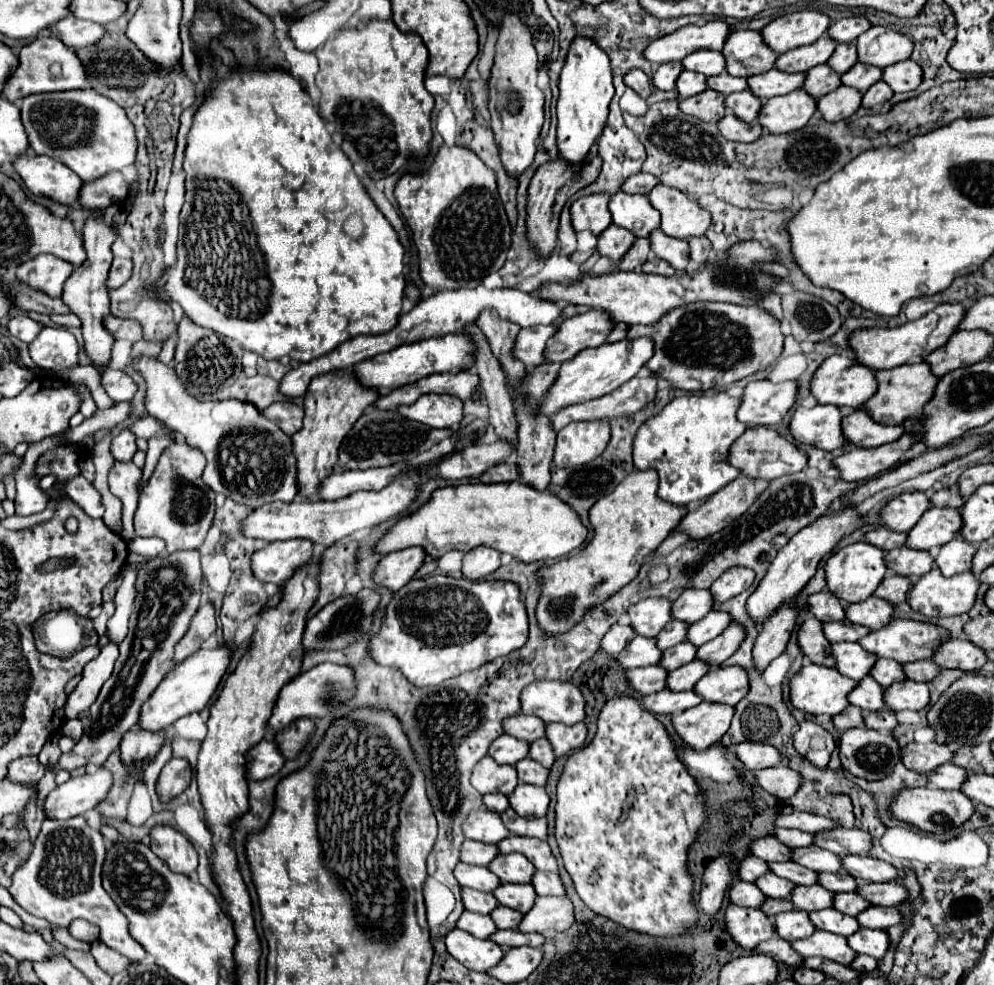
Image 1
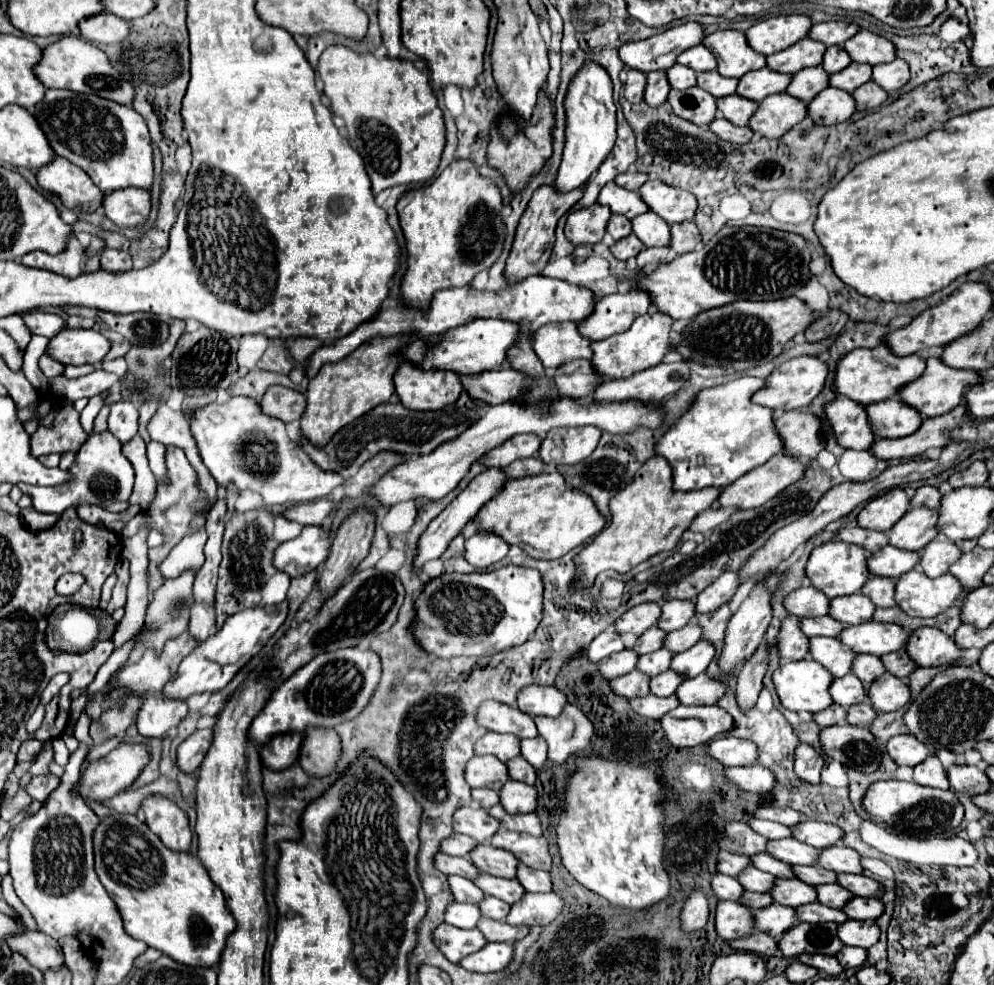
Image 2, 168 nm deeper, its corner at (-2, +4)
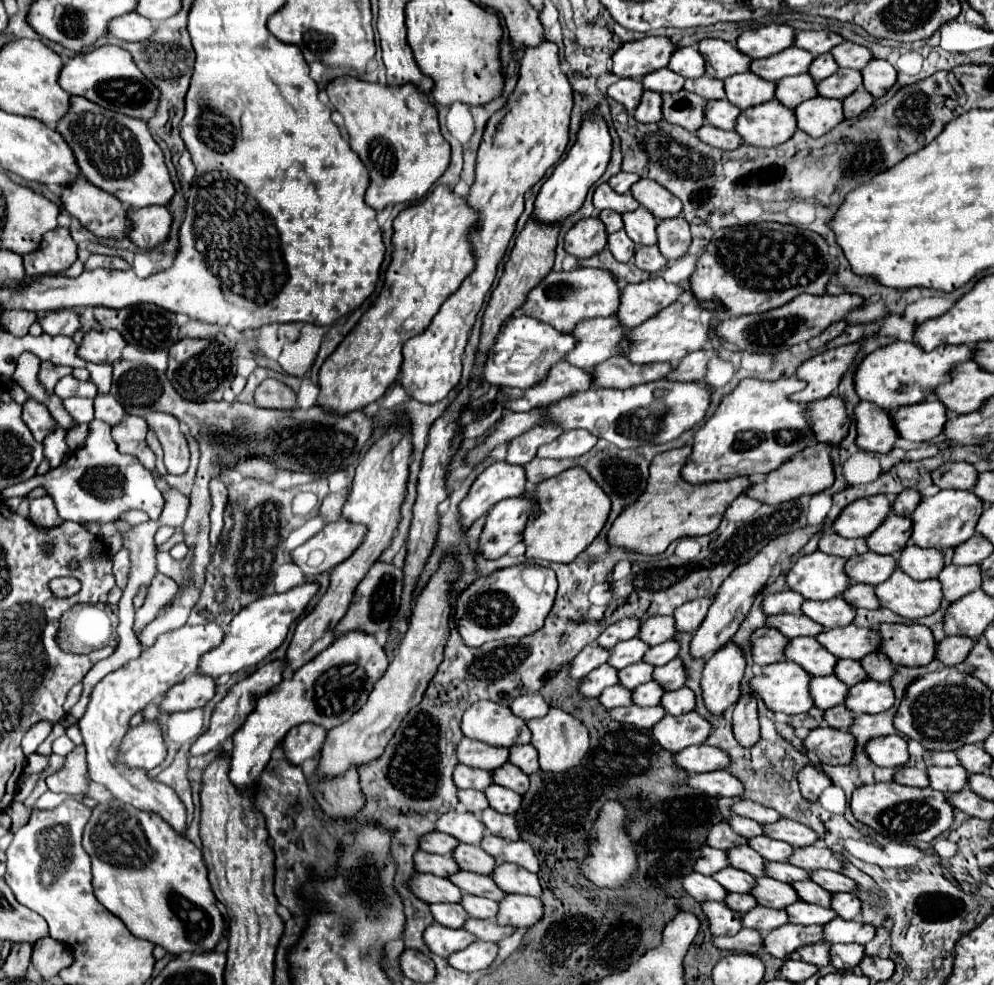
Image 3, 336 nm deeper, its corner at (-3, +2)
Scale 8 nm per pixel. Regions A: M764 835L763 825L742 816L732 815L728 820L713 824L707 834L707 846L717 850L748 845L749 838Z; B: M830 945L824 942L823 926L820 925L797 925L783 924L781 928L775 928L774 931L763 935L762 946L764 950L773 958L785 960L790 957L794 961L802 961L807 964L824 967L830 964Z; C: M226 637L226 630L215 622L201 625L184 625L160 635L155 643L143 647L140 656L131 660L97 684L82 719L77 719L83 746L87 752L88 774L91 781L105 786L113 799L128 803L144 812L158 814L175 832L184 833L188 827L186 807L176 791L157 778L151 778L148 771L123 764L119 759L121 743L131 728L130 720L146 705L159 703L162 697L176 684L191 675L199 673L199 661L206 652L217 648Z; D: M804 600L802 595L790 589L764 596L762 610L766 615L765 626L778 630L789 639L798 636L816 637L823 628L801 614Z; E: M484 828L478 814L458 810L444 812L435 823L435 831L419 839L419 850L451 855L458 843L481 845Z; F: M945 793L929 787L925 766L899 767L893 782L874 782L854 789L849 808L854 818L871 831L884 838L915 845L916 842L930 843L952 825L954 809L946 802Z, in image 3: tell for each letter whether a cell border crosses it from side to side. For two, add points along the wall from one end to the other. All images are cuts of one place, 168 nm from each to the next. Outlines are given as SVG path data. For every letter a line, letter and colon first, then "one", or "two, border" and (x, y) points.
A: two, border (726, 820), (739, 835), (748, 839)
B: two, border (823, 942), (800, 946), (792, 951), (789, 956)
C: one
D: two, border (800, 613), (784, 612), (766, 615)
E: two, border (435, 831), (442, 831), (451, 835), (458, 842)
F: two, border (893, 781), (901, 785), (928, 787)

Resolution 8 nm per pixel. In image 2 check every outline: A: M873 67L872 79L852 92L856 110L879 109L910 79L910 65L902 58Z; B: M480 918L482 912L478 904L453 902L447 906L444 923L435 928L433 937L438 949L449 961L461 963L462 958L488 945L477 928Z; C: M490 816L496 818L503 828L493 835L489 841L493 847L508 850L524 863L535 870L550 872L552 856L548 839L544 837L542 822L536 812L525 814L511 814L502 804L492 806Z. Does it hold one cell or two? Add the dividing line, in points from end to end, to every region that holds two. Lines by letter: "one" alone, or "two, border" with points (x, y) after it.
A: two, border (871, 79), (881, 87), (891, 94)
B: two, border (444, 923), (446, 922), (457, 927), (476, 927)
C: two, border (507, 830), (525, 833), (543, 836)

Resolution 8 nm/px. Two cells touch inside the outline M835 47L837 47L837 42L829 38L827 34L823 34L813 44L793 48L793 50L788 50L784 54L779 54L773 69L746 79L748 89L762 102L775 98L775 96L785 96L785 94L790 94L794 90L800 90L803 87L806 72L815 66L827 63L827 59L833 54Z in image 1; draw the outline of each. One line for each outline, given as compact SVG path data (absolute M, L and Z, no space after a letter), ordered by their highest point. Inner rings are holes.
M823 34L813 44L793 48L784 54L777 55L774 68L788 73L806 73L815 66L827 63L835 47L837 42L827 34Z
M777 68L747 78L748 89L759 101L767 101L775 96L785 96L803 87L806 73L788 73Z

